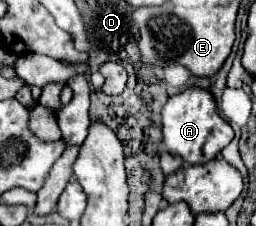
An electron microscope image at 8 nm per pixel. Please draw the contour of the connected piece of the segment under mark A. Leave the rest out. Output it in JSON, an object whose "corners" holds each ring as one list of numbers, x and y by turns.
{"corners":[[190,87,182,93,168,99,162,109,162,135,164,145,172,153,180,155,188,163,206,163,214,159,234,137,232,127,222,119,216,107,216,99,212,91,202,87]]}

